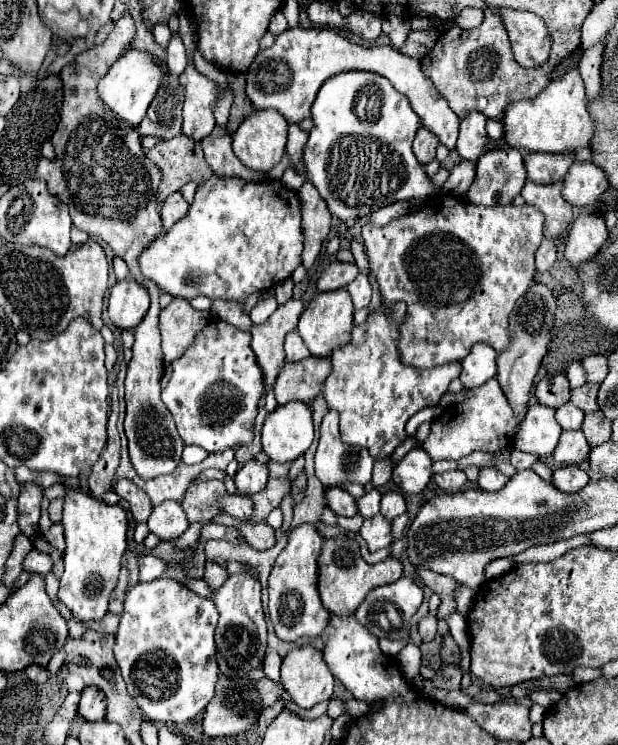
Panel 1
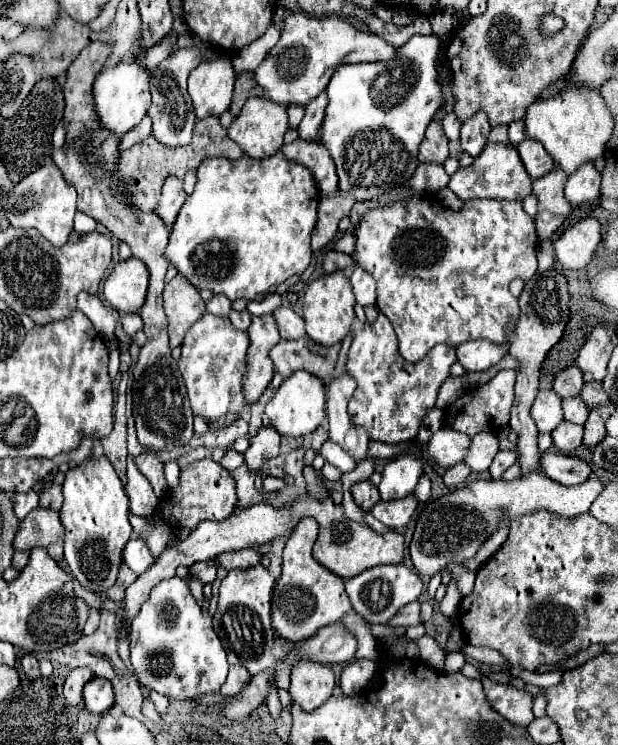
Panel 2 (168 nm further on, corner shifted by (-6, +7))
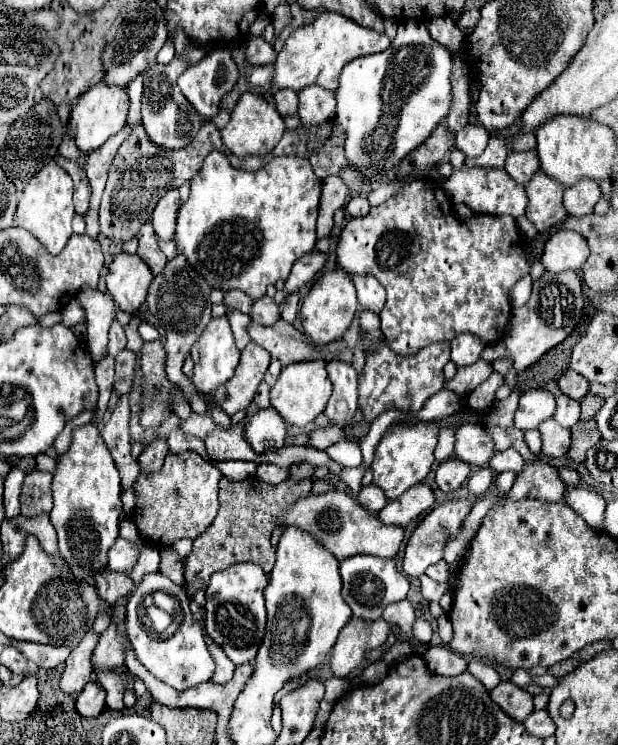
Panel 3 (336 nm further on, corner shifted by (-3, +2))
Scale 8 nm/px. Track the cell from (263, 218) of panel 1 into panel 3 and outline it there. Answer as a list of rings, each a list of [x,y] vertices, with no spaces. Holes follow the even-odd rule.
[[[213,150],[201,170],[191,180],[189,200],[179,208],[175,226],[175,246],[189,260],[199,276],[221,292],[241,290],[257,300],[265,296],[267,286],[285,280],[297,258],[315,248],[315,220],[321,198],[321,180],[313,174],[309,160],[297,156],[275,156],[255,172],[237,170],[223,152]]]

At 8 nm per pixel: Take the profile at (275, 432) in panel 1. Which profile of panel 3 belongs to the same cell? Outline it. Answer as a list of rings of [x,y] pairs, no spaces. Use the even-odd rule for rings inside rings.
[[[297,362],[281,370],[275,386],[271,388],[271,406],[279,412],[279,416],[289,426],[307,426],[311,424],[323,410],[331,396],[331,382],[327,378],[325,362]]]

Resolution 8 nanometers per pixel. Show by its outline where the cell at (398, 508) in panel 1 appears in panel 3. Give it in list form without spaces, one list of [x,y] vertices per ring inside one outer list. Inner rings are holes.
[[[397,424],[385,432],[383,440],[377,446],[373,468],[373,484],[379,486],[387,500],[397,500],[405,490],[423,482],[433,466],[433,450],[437,446],[437,424]]]

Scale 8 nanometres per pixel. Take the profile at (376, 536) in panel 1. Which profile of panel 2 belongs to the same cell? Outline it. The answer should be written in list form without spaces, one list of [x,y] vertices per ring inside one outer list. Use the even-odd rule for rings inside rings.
[[[408,495],[398,501],[378,501],[370,513],[390,529],[404,529],[410,523],[416,507],[418,499],[414,495]]]

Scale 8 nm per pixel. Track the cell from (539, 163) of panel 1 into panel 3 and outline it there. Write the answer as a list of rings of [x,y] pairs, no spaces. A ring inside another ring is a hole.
[[[535,150],[509,152],[509,156],[505,160],[505,170],[509,172],[509,176],[513,180],[517,180],[519,184],[525,186],[531,180],[531,176],[539,170],[539,156]]]

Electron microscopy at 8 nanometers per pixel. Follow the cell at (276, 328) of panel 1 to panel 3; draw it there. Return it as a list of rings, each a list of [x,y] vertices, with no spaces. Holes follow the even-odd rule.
[[[249,342],[241,352],[235,376],[211,394],[215,404],[219,404],[229,416],[233,416],[239,410],[247,410],[247,406],[253,402],[257,386],[261,384],[269,368],[269,360],[271,356],[267,350]]]

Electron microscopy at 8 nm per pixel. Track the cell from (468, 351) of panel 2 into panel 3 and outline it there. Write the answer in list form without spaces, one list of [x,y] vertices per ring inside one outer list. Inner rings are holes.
[[[461,334],[451,340],[451,362],[455,362],[455,366],[471,366],[481,358],[483,348],[485,344],[479,338]]]

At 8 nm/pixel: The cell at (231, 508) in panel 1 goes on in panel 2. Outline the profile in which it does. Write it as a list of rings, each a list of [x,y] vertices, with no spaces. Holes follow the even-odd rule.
[[[200,459],[180,469],[178,489],[168,491],[164,499],[172,501],[172,519],[168,521],[168,525],[174,529],[178,525],[180,529],[190,529],[190,531],[194,531],[194,527],[198,527],[198,523],[204,519],[212,519],[212,521],[226,519],[228,515],[234,513],[234,505],[238,501],[236,483],[232,475],[212,459]]]

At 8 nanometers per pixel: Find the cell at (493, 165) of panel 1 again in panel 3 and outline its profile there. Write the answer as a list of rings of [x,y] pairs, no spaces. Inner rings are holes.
[[[463,166],[443,182],[443,190],[449,194],[449,198],[455,204],[463,202],[475,214],[509,214],[513,218],[519,218],[525,214],[525,208],[527,208],[525,186],[517,184],[503,168],[465,168]]]

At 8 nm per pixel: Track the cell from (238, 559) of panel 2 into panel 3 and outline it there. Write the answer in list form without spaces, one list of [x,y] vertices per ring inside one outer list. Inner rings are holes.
[[[251,476],[243,482],[229,482],[227,478],[219,484],[219,514],[217,520],[193,542],[193,552],[185,558],[185,580],[189,598],[197,588],[206,588],[213,572],[221,572],[237,562],[259,564],[265,572],[273,570],[275,550],[269,544],[271,532],[275,528],[275,518],[285,512],[299,496],[311,492],[311,480],[287,480],[279,486],[261,482],[257,476]]]

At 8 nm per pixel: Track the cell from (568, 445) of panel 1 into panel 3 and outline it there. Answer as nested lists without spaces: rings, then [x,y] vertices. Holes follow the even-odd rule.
[[[545,420],[539,426],[541,438],[543,438],[543,454],[561,458],[569,452],[571,446],[571,430],[559,426],[555,420]]]

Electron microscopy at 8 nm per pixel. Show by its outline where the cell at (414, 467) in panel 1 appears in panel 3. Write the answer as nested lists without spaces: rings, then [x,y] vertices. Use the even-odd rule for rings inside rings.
[[[465,424],[457,428],[457,442],[453,454],[465,464],[487,466],[487,462],[493,456],[493,442],[483,426]]]

